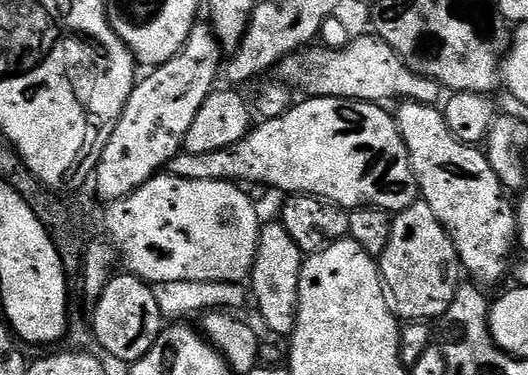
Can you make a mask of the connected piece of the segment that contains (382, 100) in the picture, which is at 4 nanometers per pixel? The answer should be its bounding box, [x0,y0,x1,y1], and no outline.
[280,34,444,107]

